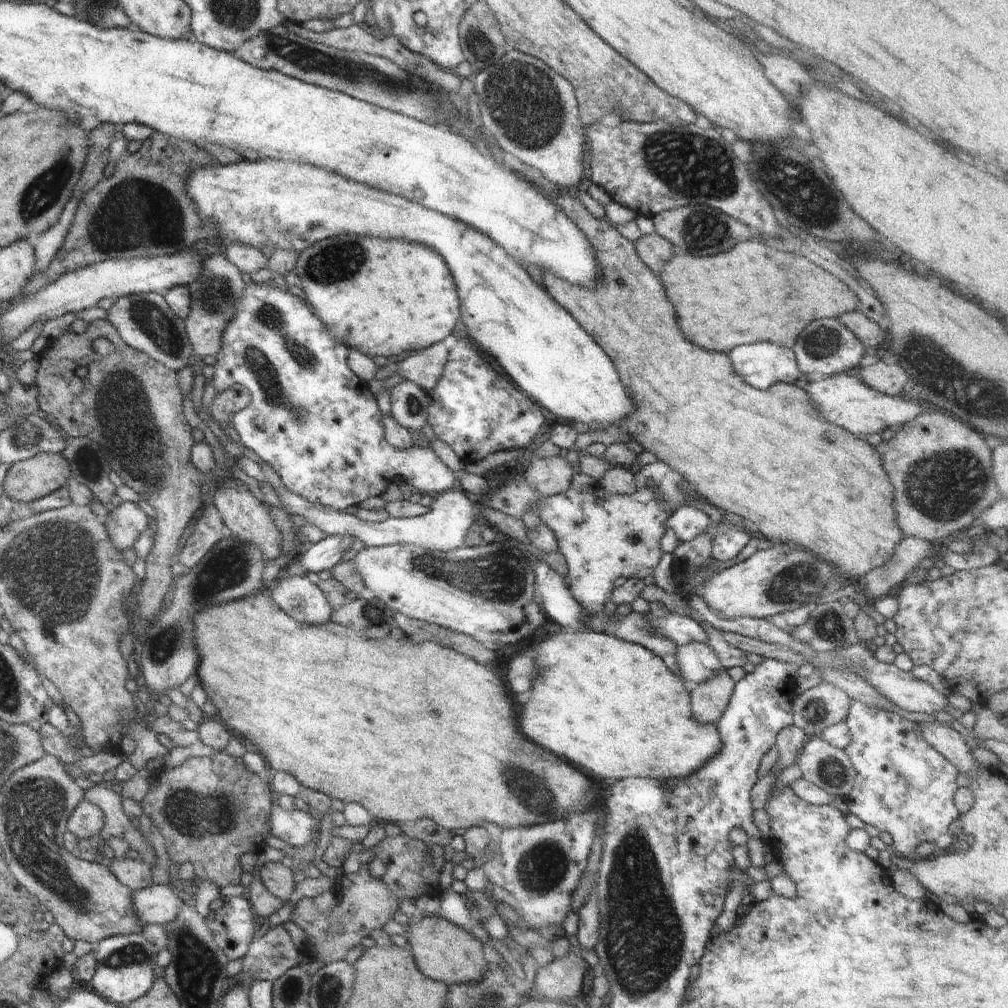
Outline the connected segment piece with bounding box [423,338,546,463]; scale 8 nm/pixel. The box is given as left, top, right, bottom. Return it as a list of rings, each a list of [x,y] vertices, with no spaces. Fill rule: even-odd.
[[[469,338],[457,340],[456,345],[449,350],[444,370],[434,388],[423,388],[428,400],[427,423],[438,440],[448,444],[463,463],[482,460],[492,452],[526,448],[540,432],[544,424],[544,412],[535,400],[529,398],[513,382],[510,376],[494,365],[494,359],[487,359]]]

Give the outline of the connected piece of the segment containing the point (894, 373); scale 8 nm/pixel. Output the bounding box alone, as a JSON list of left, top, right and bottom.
[857,360,910,396]

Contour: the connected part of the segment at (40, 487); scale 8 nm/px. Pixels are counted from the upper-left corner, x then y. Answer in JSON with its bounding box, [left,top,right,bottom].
[3,454,72,503]

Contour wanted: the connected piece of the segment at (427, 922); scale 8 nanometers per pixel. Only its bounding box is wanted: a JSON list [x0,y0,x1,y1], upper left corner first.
[407,913,488,984]

